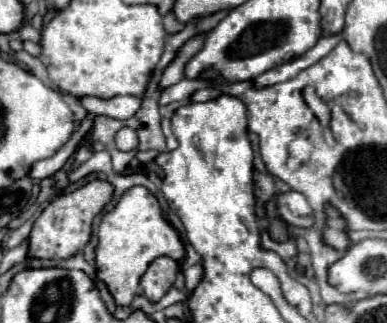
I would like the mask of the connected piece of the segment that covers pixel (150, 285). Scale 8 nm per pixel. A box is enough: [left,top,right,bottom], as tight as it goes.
[141,257,179,303]

